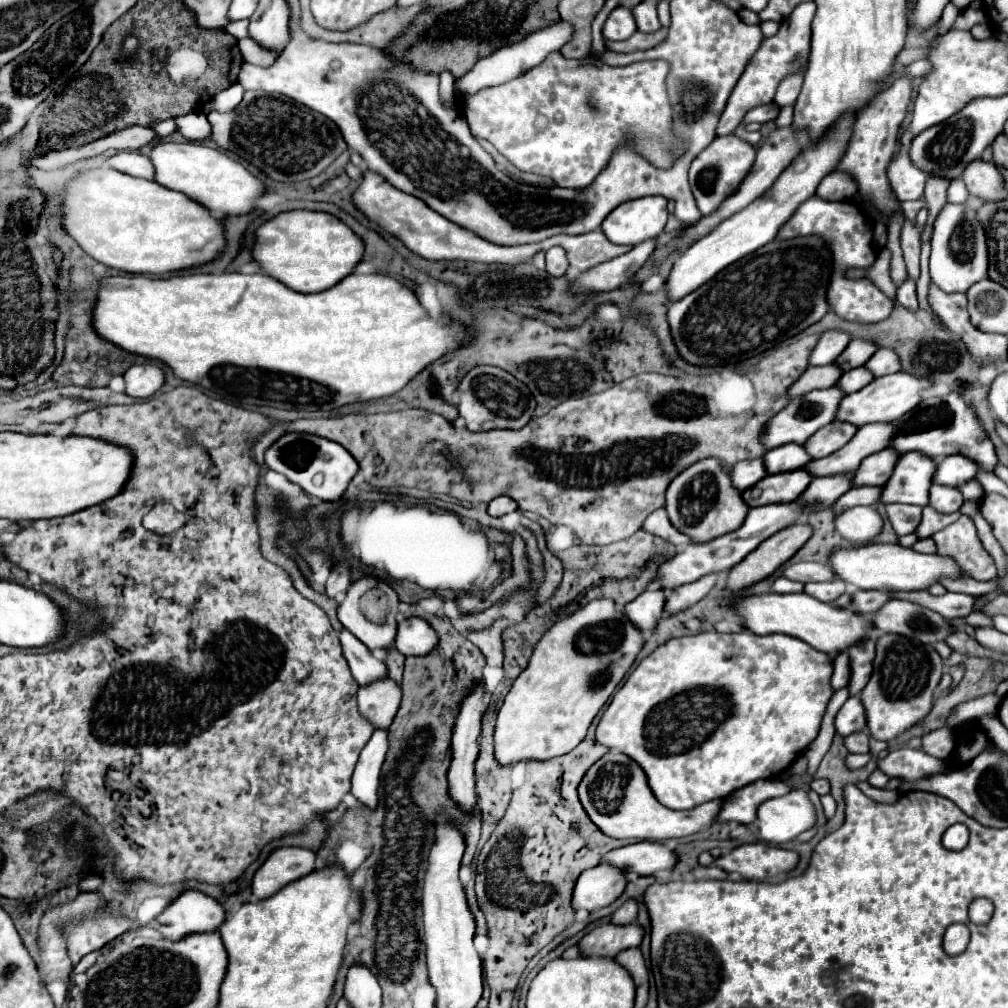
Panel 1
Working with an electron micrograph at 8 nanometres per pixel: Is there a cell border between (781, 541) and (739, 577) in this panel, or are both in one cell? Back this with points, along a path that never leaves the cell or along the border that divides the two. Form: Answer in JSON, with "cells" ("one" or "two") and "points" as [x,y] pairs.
{"cells":"one","points":[[757,559]]}

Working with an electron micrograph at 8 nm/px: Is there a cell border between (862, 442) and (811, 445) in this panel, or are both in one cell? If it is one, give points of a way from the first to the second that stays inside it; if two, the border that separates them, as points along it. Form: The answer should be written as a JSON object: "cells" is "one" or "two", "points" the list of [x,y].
{"cells":"two","points":[[813,459],[825,458],[843,448],[856,435],[859,427]]}

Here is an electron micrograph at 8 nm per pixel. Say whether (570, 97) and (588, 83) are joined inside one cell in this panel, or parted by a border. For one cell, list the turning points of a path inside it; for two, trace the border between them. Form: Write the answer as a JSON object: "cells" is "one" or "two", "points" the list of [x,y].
{"cells":"one","points":[[581,94]]}

